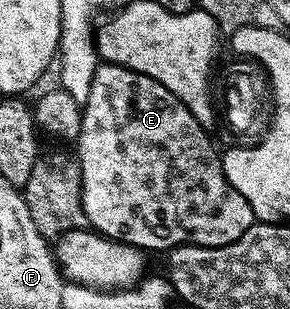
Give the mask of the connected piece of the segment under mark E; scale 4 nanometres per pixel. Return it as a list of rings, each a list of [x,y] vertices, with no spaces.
[[[100,63],[93,74],[87,103],[81,108],[77,137],[77,145],[79,144],[77,157],[82,176],[81,212],[84,217],[87,215],[88,222],[86,221],[86,223],[100,236],[108,236],[111,240],[121,240],[125,244],[132,244],[135,248],[144,249],[148,253],[163,251],[166,253],[172,248],[178,248],[185,244],[196,244],[202,248],[220,248],[226,244],[237,242],[237,238],[241,238],[241,234],[245,234],[245,230],[249,230],[252,224],[256,223],[256,218],[249,202],[245,202],[245,198],[241,198],[241,194],[237,194],[237,190],[233,190],[233,186],[225,178],[220,153],[218,151],[215,153],[215,148],[211,145],[211,140],[207,135],[209,135],[208,129],[200,126],[197,118],[193,118],[191,111],[168,88],[161,86],[161,82],[140,72],[123,68],[119,64]]]

